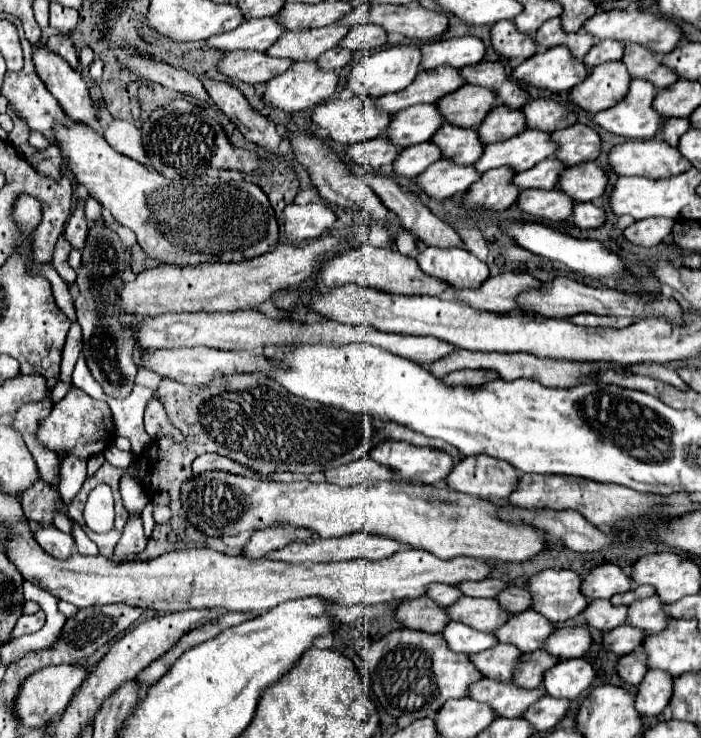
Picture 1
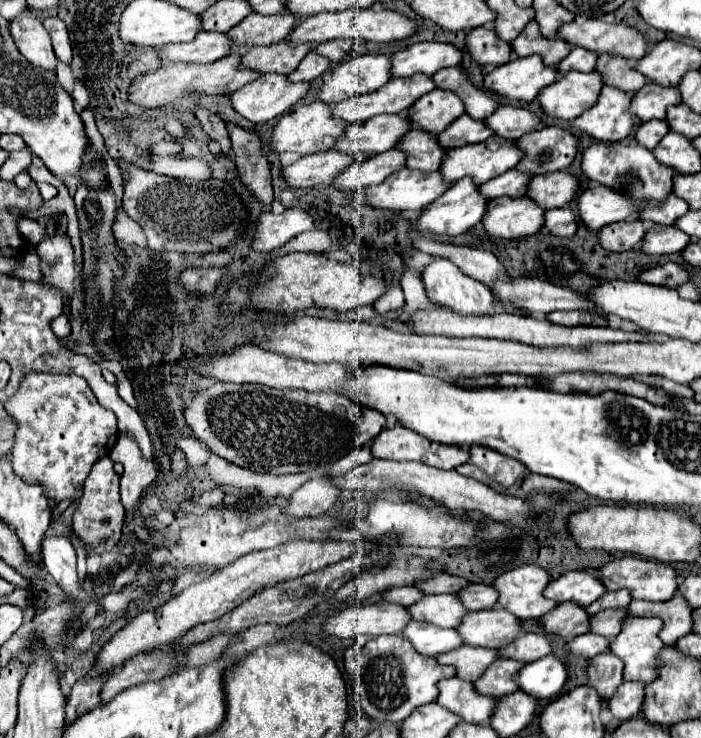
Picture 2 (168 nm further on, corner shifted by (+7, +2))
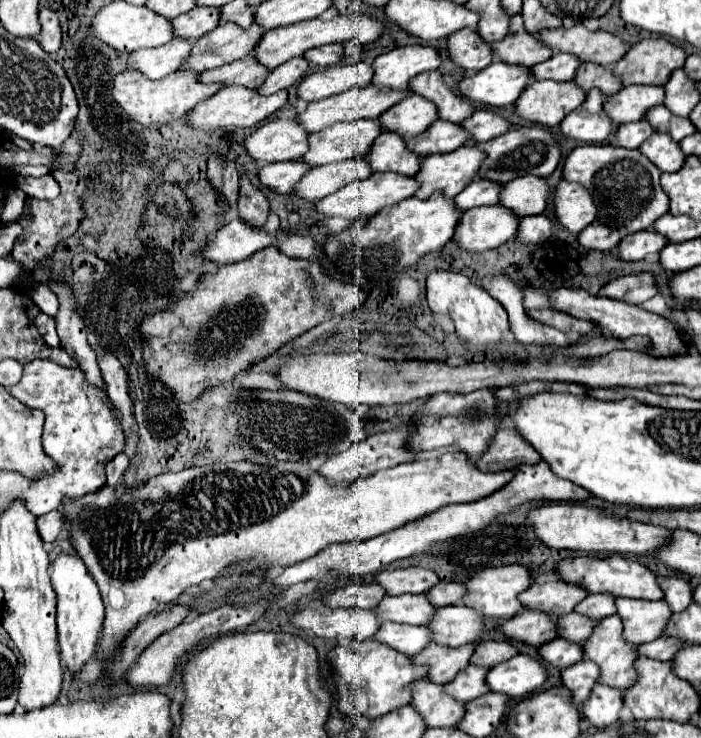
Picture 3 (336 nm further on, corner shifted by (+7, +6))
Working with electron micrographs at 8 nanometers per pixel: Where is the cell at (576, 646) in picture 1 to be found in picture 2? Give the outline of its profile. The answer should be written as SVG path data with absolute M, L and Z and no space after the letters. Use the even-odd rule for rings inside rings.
M524 633L518 635L514 645L506 645L506 649L498 649L498 657L508 657L516 661L536 661L552 653L552 643L544 633Z

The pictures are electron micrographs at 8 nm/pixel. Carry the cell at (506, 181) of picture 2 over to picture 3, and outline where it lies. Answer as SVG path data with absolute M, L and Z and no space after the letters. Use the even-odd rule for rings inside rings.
M476 179L460 195L454 197L454 203L462 211L480 205L496 205L500 203L500 193L502 193L502 183L494 183L490 179Z

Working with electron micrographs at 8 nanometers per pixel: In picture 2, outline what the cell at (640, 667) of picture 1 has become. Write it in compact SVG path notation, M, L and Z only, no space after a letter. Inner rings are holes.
M600 653L588 663L588 685L598 691L598 697L608 701L622 683L622 661L610 653Z

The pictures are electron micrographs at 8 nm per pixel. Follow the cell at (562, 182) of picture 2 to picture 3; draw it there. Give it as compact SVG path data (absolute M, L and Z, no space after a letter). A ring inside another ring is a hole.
M536 175L516 177L514 181L508 181L504 185L500 205L508 205L520 217L538 215L546 209L550 193L552 193L550 185L544 177Z

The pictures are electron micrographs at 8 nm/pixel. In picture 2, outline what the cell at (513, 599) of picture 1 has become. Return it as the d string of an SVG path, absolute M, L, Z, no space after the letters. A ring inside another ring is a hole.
M470 583L468 589L462 589L456 597L462 599L468 611L482 611L482 609L492 609L494 601L498 599L498 591L490 585L474 585Z

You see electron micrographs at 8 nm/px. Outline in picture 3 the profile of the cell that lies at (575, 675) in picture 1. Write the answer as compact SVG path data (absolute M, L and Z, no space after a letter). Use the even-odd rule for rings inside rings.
M520 653L518 657L512 657L510 661L492 667L486 683L490 691L506 693L512 699L520 699L528 693L536 693L544 685L546 677L548 673L540 659Z

